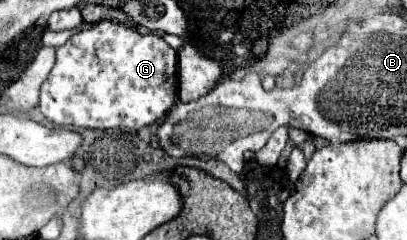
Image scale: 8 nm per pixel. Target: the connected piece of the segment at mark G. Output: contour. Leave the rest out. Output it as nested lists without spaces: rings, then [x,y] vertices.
[[[102,20],[88,30],[76,32],[56,50],[56,64],[42,84],[40,110],[58,126],[76,128],[124,128],[142,130],[162,120],[178,100],[178,54],[156,34],[140,34],[138,30]]]

